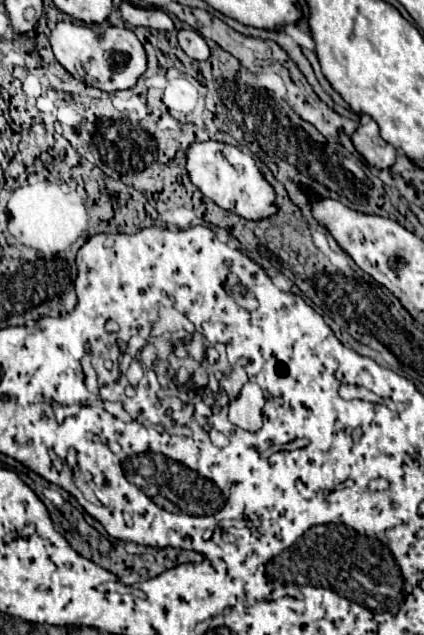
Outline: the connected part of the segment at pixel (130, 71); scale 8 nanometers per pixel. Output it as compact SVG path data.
M59 22L49 34L49 42L57 62L75 78L105 92L131 88L145 72L145 50L137 36L127 28L87 26L75 22Z

